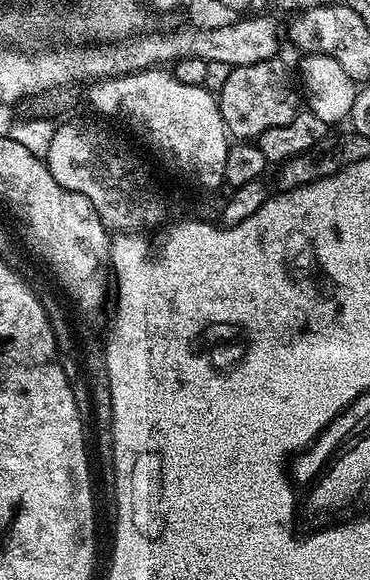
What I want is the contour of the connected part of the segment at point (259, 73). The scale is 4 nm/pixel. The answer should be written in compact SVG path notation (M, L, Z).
M275 57L227 70L222 88L217 88L218 108L227 132L238 141L254 141L268 129L288 125L300 114L300 91L290 80L290 71Z

